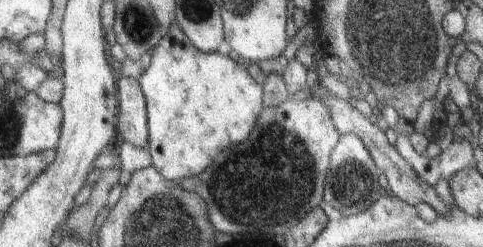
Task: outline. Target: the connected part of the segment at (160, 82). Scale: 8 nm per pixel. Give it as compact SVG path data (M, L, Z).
M176 24L168 27L165 36L151 50L151 63L137 80L146 100L148 150L152 165L171 182L201 174L223 148L245 140L253 132L264 107L262 84L249 75L247 66L218 51L201 52Z

